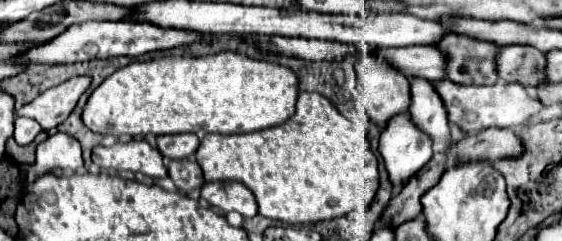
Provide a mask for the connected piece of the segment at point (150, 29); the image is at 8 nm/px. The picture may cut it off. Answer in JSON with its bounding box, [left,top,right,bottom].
[16,21,212,65]

